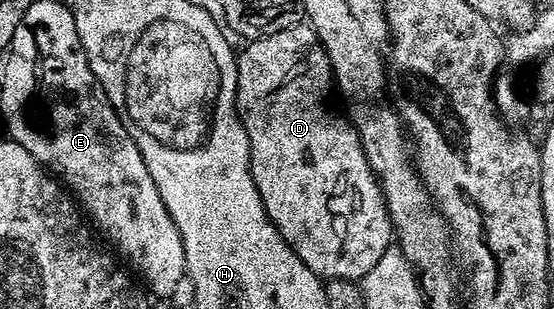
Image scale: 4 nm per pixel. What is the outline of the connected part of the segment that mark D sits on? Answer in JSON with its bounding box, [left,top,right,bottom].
[237,23,394,282]

